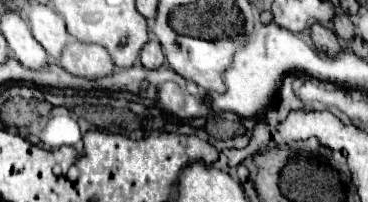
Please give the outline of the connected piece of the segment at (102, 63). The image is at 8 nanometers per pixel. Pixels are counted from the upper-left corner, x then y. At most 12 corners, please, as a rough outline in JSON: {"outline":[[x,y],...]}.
{"outline":[[69,41],[59,65],[87,79],[113,73],[105,47]]}

